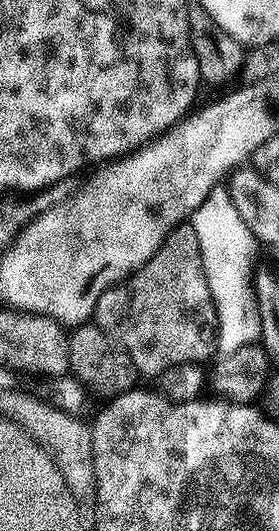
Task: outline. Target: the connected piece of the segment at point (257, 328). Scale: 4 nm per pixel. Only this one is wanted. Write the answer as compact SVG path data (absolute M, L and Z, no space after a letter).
M222 184L215 185L213 191L205 195L205 203L201 203L201 207L191 214L189 224L193 231L197 231L202 265L218 313L218 350L232 353L241 347L256 344L260 340L262 321L254 284L259 242L253 231L249 231L245 219L237 215L237 207L233 207L231 196Z

